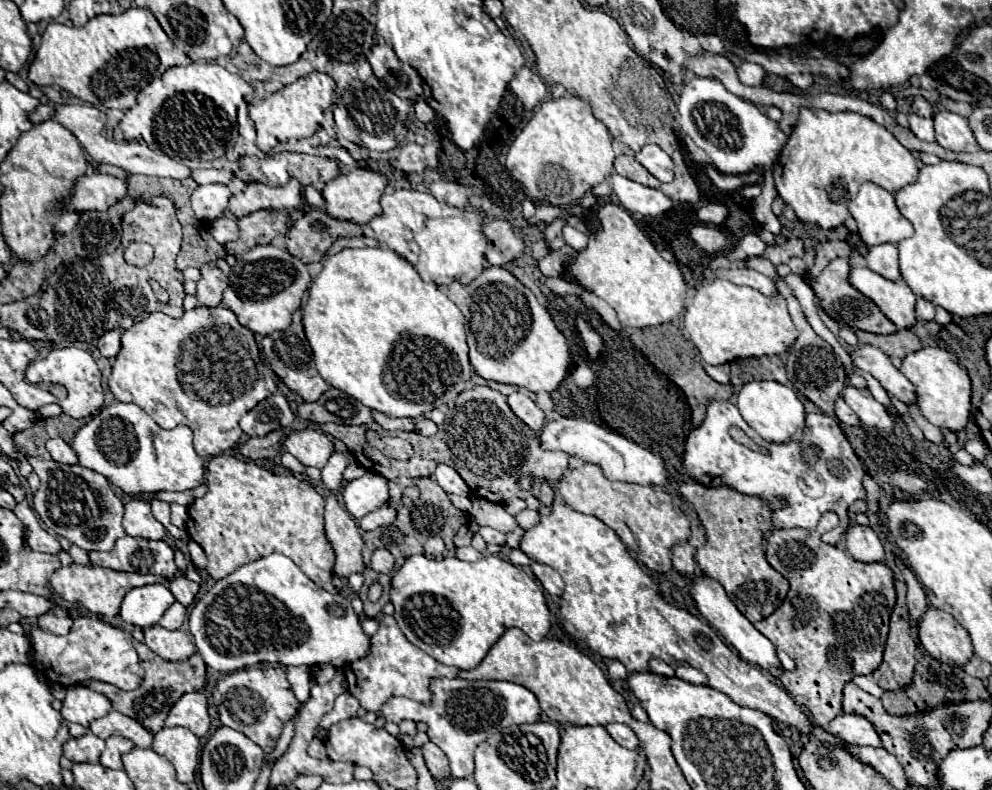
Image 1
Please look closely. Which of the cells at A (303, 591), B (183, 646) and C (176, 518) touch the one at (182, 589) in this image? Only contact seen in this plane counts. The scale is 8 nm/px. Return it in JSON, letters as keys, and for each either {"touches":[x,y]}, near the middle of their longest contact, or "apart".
{"A":{"touches":[194,600]},"B":"apart","C":"apart"}

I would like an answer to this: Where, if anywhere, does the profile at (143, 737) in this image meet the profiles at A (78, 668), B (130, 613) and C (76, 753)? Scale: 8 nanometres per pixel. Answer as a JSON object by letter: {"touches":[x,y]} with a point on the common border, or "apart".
{"A":"apart","B":"apart","C":{"touches":[96,735]}}

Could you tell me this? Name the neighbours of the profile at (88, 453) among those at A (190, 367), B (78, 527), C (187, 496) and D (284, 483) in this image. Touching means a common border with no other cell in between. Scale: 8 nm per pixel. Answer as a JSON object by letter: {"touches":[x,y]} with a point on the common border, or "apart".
{"A":{"touches":[162,427]},"B":{"touches":[100,473]},"C":{"touches":[180,490]},"D":{"touches":[205,471]}}

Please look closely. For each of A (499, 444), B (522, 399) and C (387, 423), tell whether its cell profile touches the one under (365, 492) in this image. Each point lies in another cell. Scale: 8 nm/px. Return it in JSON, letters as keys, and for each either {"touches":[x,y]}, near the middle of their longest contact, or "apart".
{"A":{"touches":[378,473]},"B":"apart","C":"apart"}

